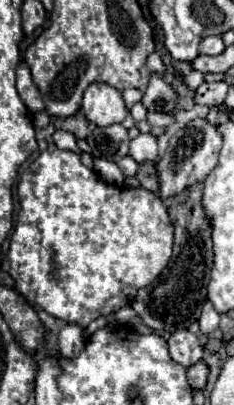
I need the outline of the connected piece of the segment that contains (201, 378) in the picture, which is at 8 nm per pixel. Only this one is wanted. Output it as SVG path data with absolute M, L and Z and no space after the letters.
M199 361L197 365L187 369L187 379L189 379L193 389L203 389L205 383L207 383L207 375L209 375L209 369L207 369L207 365L203 361Z

